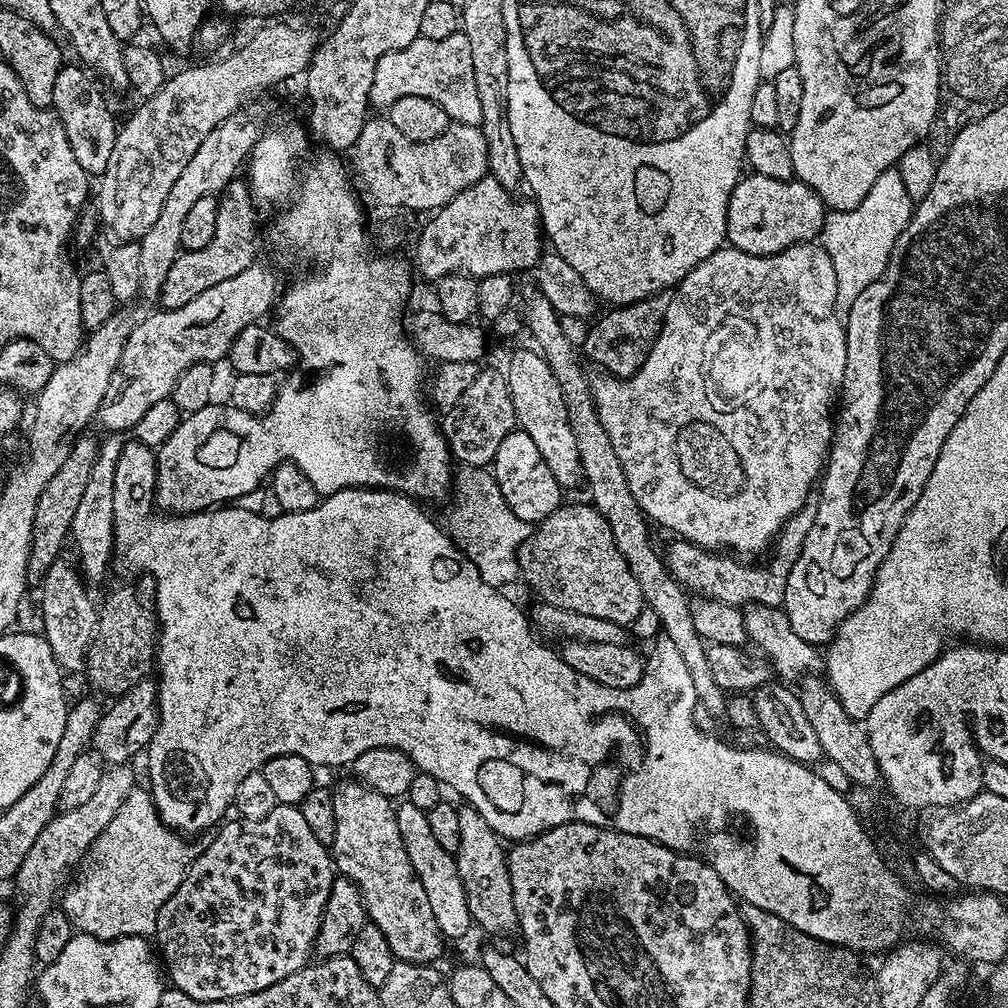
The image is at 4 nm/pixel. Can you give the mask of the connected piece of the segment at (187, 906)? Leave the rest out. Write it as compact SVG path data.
M277 804L274 810L270 810L270 814L266 814L266 818L258 818L257 820L235 819L232 821L229 819L219 825L218 831L220 833L209 842L208 849L200 857L197 858L196 856L189 863L184 880L174 890L173 896L162 906L160 913L157 914L154 940L158 945L159 959L166 969L167 979L177 990L185 992L186 995L195 1000L233 1000L239 996L254 994L258 990L266 990L278 982L282 982L282 978L286 978L305 967L313 955L320 923L326 910L326 902L330 898L330 890L332 889L334 861L325 844L318 842L318 838L314 838L314 833L310 831L306 818L302 818L299 807L290 804Z

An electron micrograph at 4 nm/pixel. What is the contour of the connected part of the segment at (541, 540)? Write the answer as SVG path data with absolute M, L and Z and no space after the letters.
M561 503L546 519L539 521L531 535L531 546L528 552L528 584L540 592L539 599L543 603L569 608L578 614L590 614L594 618L606 618L625 626L631 626L646 606L642 587L631 573L626 558L619 552L606 518L591 503Z

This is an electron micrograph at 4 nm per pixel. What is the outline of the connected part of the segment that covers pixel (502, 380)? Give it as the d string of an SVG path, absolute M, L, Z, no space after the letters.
M485 367L462 394L460 401L451 410L450 417L452 418L448 425L443 425L442 431L448 441L448 451L453 457L461 465L472 468L491 465L506 434L515 432L518 428L507 375L503 371L495 372L494 369Z

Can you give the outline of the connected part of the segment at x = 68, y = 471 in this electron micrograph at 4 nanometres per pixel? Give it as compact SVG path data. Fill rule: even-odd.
M80 434L72 441L70 454L66 454L66 462L58 466L58 474L46 482L46 490L42 490L42 498L38 498L38 510L34 510L34 530L30 542L30 558L28 559L29 581L39 582L48 573L48 567L61 555L64 540L69 539L71 523L74 514L81 503L82 494L85 492L86 482L93 473L95 459L98 458L101 441L92 436Z

